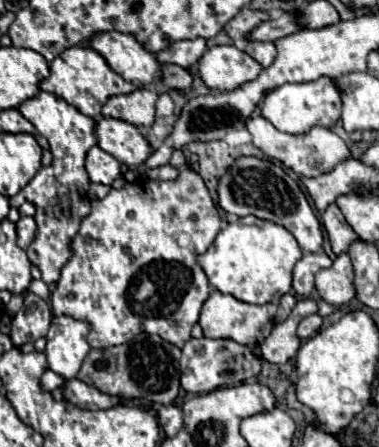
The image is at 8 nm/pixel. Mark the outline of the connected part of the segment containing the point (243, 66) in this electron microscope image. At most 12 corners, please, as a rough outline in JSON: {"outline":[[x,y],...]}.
{"outline":[[234,45],[212,47],[198,73],[212,91],[256,79],[260,63]]}

